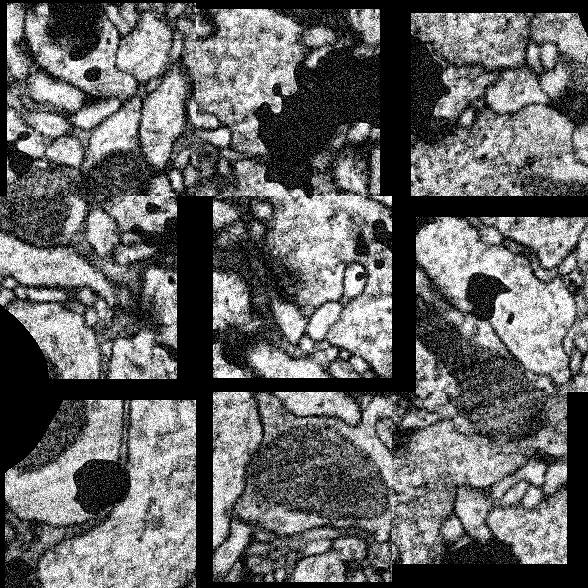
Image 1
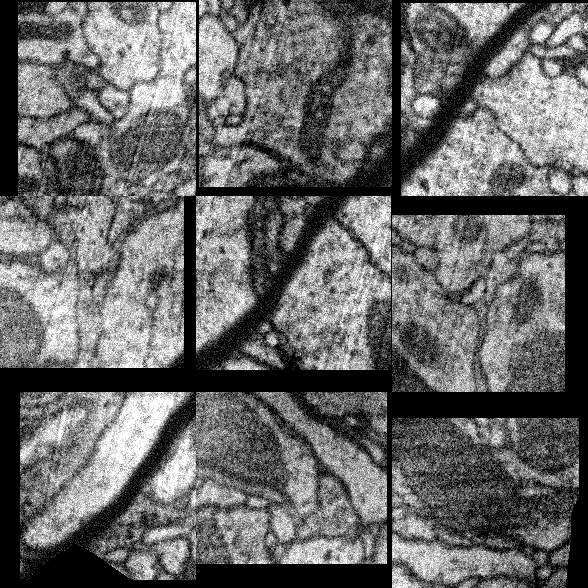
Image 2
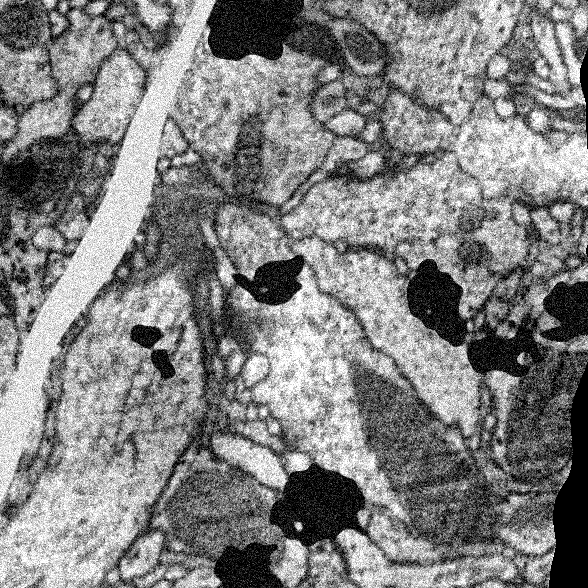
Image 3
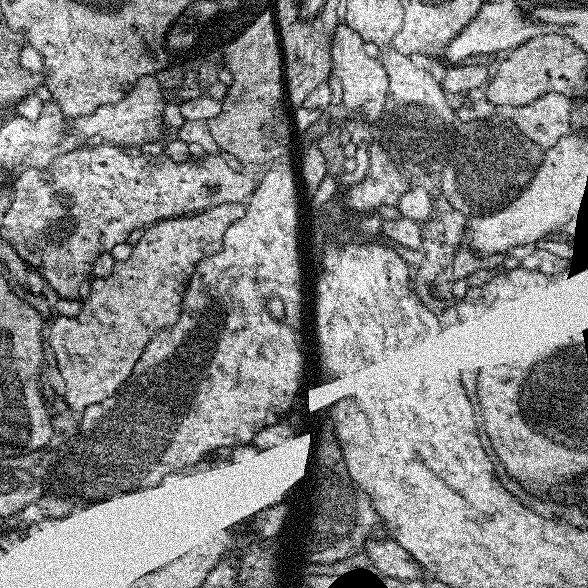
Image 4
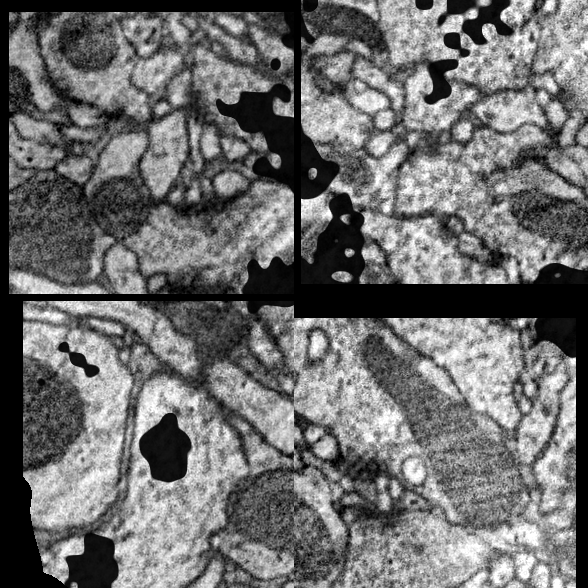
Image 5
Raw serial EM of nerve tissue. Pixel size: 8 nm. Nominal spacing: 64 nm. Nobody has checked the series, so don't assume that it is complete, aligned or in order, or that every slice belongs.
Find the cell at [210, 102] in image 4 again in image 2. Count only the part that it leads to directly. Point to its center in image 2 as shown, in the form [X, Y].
[425, 106]

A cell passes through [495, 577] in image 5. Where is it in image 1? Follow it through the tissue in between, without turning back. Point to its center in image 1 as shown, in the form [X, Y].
[512, 497]

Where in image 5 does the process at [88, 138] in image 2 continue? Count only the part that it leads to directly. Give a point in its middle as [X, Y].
[77, 169]

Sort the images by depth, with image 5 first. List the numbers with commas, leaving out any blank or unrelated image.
5, 1, 4, 3, 2

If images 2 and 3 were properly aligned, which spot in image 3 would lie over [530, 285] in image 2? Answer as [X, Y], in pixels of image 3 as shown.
[530, 305]

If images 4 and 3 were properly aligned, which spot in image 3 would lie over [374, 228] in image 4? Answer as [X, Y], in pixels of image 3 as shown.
[123, 280]

